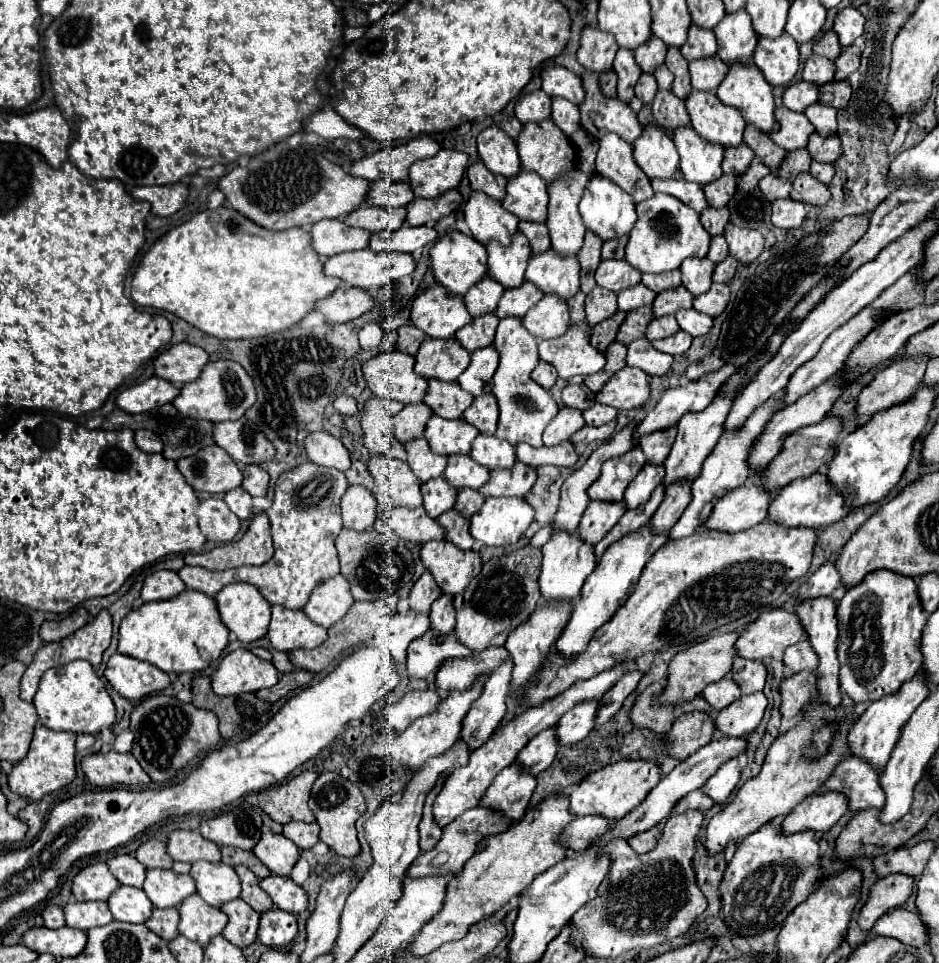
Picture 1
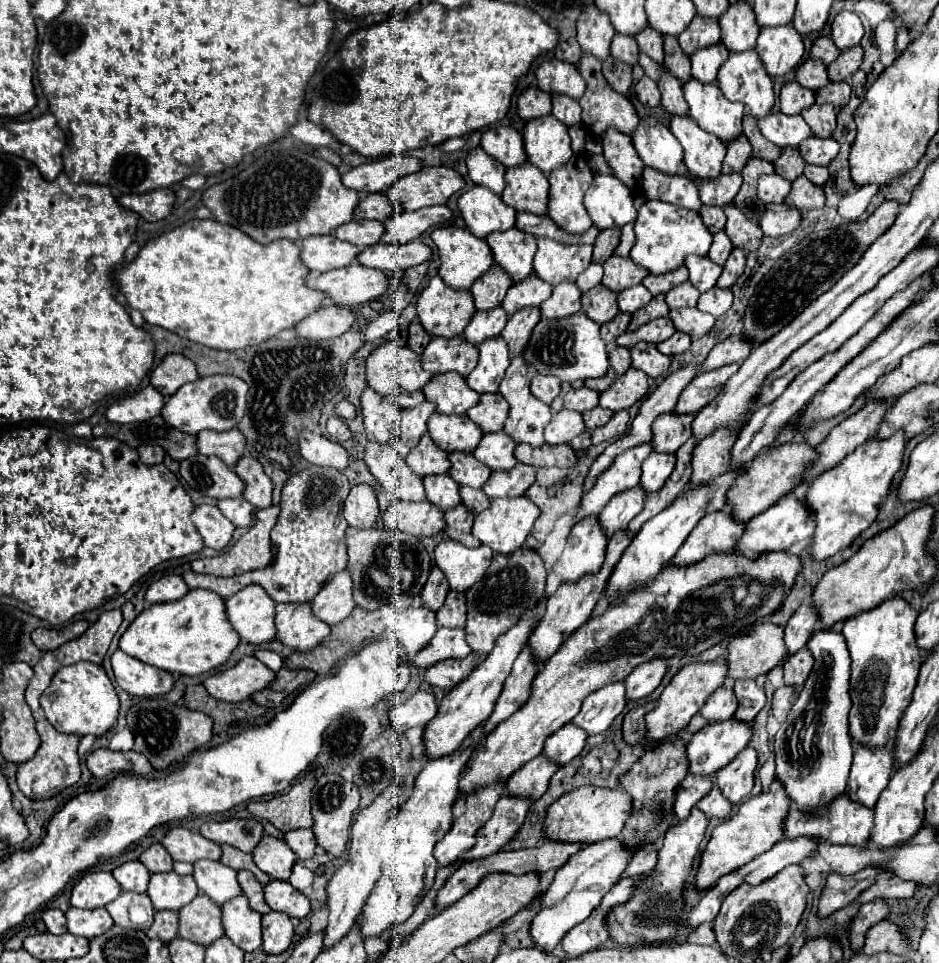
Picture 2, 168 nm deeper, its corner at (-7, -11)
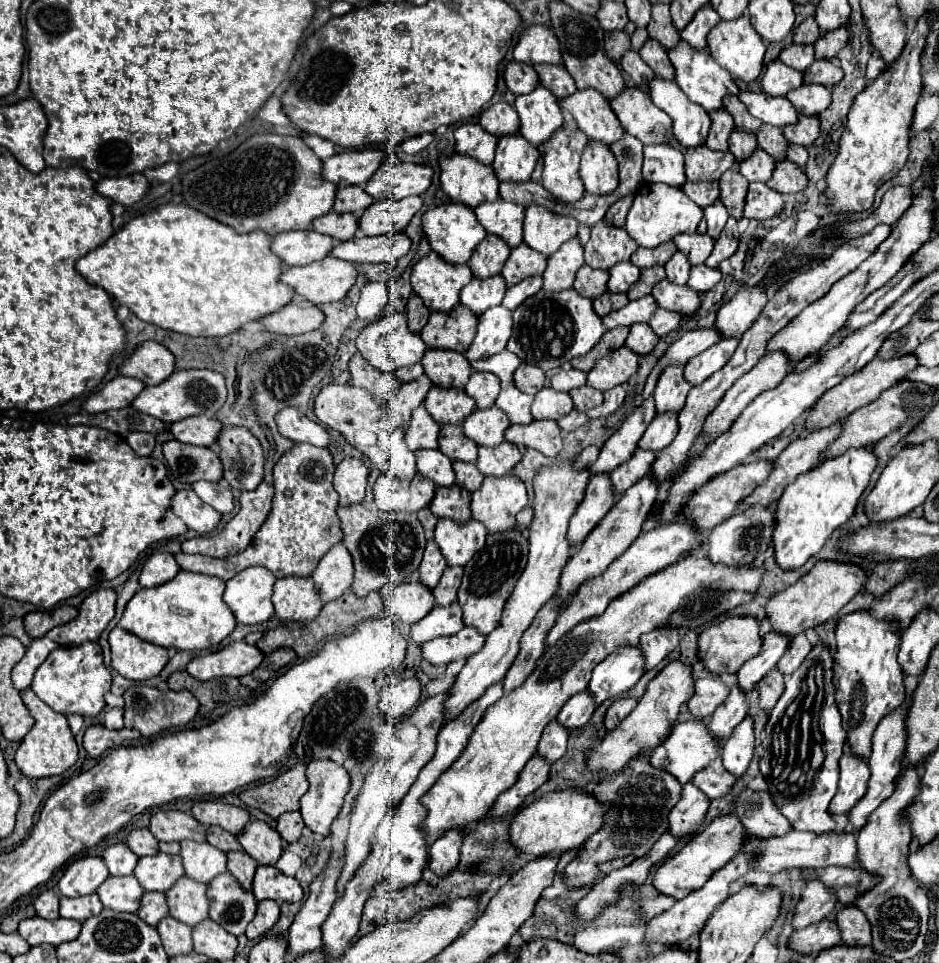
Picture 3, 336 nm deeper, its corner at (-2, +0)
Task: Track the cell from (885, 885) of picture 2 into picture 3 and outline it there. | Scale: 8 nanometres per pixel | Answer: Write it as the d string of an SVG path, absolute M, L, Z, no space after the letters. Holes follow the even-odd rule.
M824 868L814 872L818 880L822 880L826 886L834 888L838 894L838 900L844 904L850 904L858 896L862 896L866 890L874 888L882 878L872 876L864 868Z

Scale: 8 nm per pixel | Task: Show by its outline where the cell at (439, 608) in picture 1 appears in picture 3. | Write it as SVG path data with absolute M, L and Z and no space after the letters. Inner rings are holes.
M446 568L438 586L432 590L436 604L440 606L450 606L456 602L456 592L458 592L458 584L462 580L462 568Z

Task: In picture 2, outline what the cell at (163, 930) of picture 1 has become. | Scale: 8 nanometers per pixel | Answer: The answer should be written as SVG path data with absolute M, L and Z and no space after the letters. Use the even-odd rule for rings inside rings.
M155 911L155 921L147 929L147 935L151 939L161 939L163 943L169 943L177 937L179 929L179 915L175 911Z

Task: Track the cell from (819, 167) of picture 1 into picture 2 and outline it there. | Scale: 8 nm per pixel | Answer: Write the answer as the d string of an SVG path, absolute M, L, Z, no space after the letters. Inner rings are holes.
M807 165L807 167L803 169L803 175L805 175L811 183L815 183L815 185L819 185L819 187L829 179L827 167L817 167L817 165Z

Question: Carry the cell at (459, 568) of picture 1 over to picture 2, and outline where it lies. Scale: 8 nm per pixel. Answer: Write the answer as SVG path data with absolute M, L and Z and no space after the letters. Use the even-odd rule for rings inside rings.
M443 539L435 547L435 563L447 575L451 589L467 591L473 583L477 583L485 569L493 559L493 551L489 547L469 549L459 541Z

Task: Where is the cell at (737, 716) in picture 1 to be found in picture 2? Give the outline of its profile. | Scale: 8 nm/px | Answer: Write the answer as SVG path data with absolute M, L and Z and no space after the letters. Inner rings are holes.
M729 719L705 725L685 745L689 773L715 775L715 771L731 763L749 741L751 729L747 723Z

